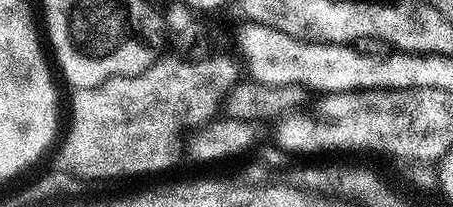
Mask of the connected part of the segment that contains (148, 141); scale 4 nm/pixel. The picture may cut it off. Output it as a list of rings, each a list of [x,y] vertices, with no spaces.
[[[211,55],[206,61],[188,61],[182,56],[174,56],[164,56],[144,73],[132,77],[111,77],[97,87],[76,89],[70,94],[71,126],[67,129],[66,165],[70,172],[81,179],[101,179],[106,182],[110,177],[159,173],[162,169],[169,168],[178,159],[179,153],[181,157],[181,142],[185,134],[192,127],[207,124],[220,112],[223,98],[235,86],[235,82],[240,80],[241,69],[227,57]]]

